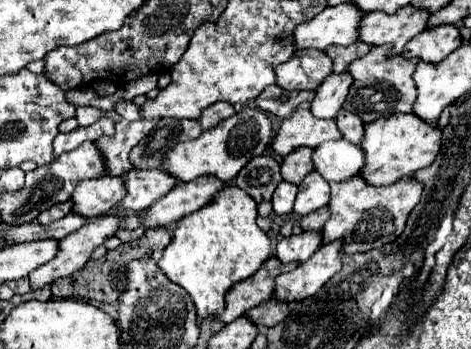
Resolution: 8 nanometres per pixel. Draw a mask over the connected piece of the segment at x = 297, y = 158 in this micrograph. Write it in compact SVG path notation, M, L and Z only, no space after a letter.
M301 147L297 151L293 151L291 155L287 155L281 163L281 175L285 181L299 185L307 173L311 173L313 167L313 149L311 147Z

